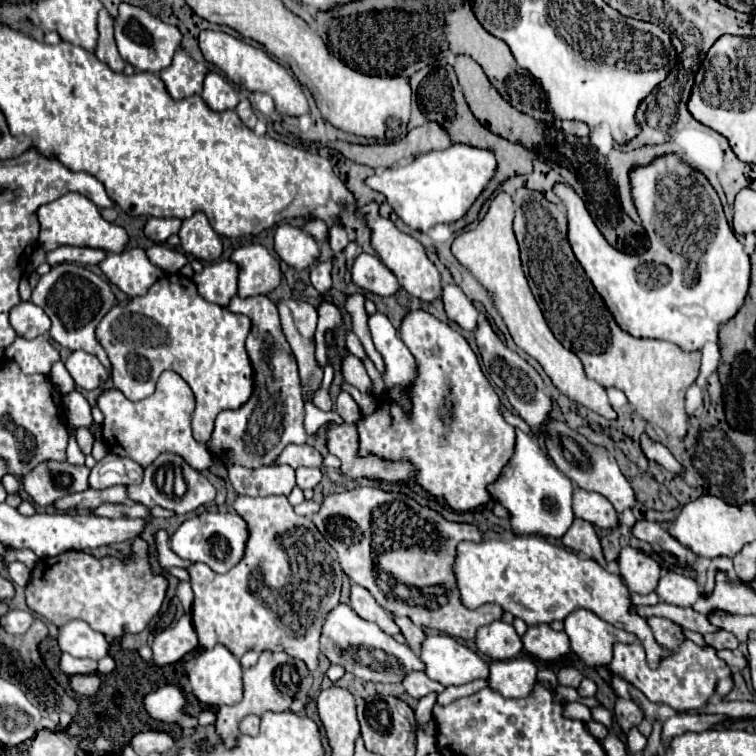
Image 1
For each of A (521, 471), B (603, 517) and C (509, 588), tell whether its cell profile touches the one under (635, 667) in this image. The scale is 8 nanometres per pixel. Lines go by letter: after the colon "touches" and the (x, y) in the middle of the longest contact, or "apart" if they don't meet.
A: apart
B: apart
C: touches (646, 655)

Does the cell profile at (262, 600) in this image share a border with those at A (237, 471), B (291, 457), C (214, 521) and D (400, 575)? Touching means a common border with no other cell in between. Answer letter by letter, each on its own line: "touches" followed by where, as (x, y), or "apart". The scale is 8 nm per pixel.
A: touches (263, 496)
B: apart
C: touches (243, 552)
D: touches (328, 543)

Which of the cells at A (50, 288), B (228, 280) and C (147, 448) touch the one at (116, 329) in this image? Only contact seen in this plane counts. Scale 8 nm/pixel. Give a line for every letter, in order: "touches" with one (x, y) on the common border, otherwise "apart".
A: touches (99, 342)
B: touches (204, 297)
C: touches (154, 391)

